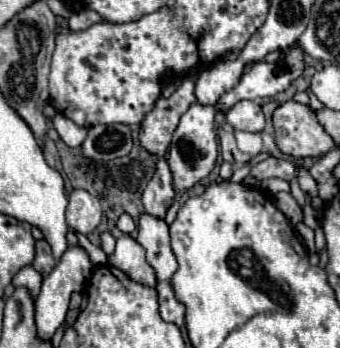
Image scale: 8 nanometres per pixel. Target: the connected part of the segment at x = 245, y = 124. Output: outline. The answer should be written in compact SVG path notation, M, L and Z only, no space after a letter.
M238 101L228 113L226 113L226 121L234 127L234 129L242 129L242 131L262 131L264 129L264 113L262 107L256 101Z

